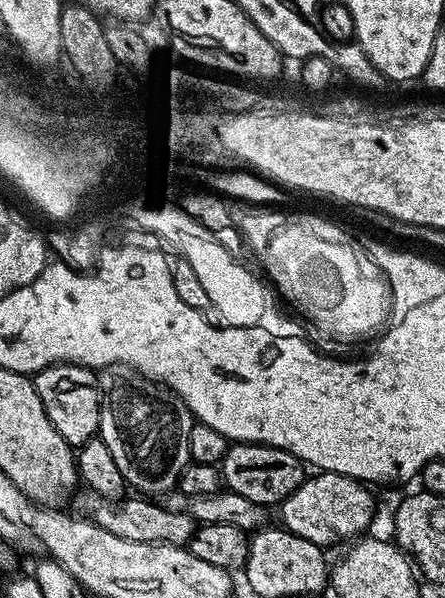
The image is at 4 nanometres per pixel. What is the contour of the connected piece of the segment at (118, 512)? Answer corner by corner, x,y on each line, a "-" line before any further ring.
82,490
76,496
79,508
77,508
77,511
93,524
98,524
104,530
116,534
116,538
128,538
128,542
189,545
190,540
194,536
196,522
187,512
173,512
166,508
165,503
151,502
146,498
130,499
106,500
100,494

